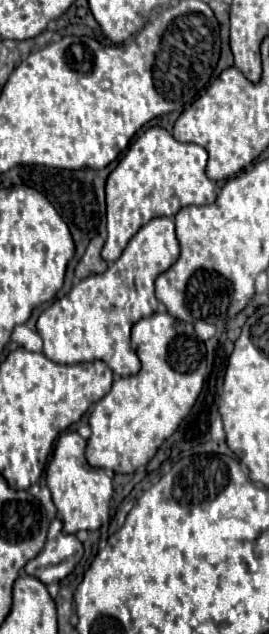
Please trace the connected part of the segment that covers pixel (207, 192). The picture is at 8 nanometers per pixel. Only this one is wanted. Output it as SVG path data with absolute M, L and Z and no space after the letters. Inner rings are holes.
M153 126L135 138L107 178L107 240L103 258L115 262L125 250L125 242L149 220L157 216L175 216L185 206L213 204L217 198L215 182L205 176L207 150L199 144L177 142L165 128Z

